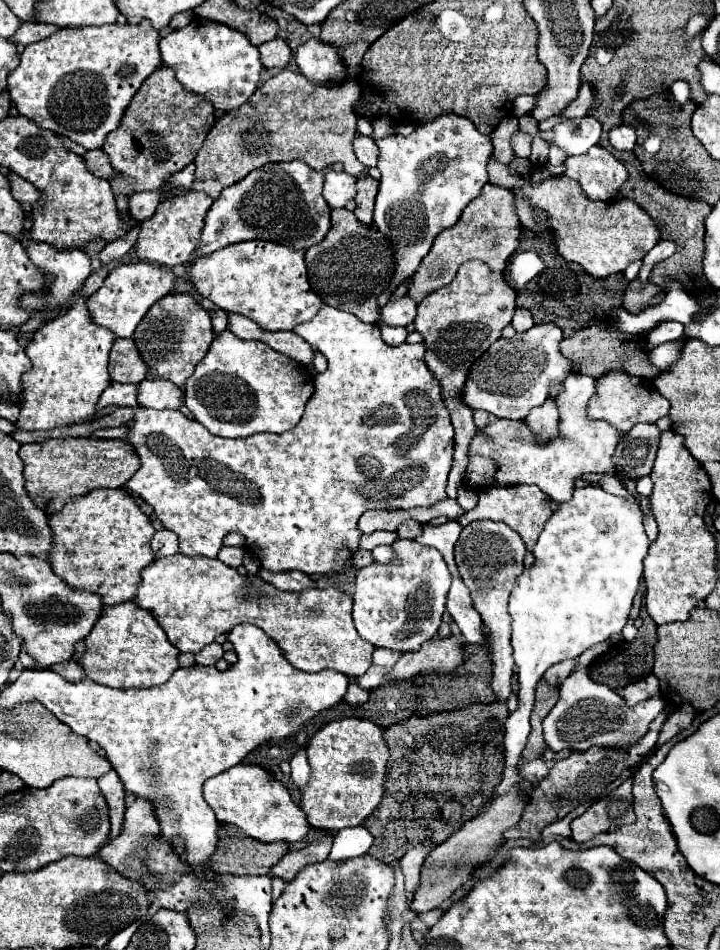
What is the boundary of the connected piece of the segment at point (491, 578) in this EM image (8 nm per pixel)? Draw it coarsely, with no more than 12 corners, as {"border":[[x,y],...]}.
{"border":[[468,523],[454,549],[482,615],[492,691],[508,701],[508,599],[526,547],[506,523]]}

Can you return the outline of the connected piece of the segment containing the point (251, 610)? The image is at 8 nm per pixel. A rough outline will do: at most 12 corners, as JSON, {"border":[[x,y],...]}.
{"border":[[218,559],[144,567],[134,603],[182,653],[250,623],[302,671],[358,677],[338,587],[280,591]]}

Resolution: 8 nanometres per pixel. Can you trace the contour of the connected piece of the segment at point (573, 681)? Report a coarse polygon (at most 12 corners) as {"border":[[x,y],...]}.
{"border":[[612,641],[584,651],[544,719],[554,753],[626,749],[664,709],[630,707],[588,677]]}

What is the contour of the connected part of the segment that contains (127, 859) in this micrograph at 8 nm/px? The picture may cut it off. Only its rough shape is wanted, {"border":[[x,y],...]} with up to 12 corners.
{"border":[[152,801],[126,809],[122,833],[100,857],[124,877],[142,881],[144,835],[158,835]]}

